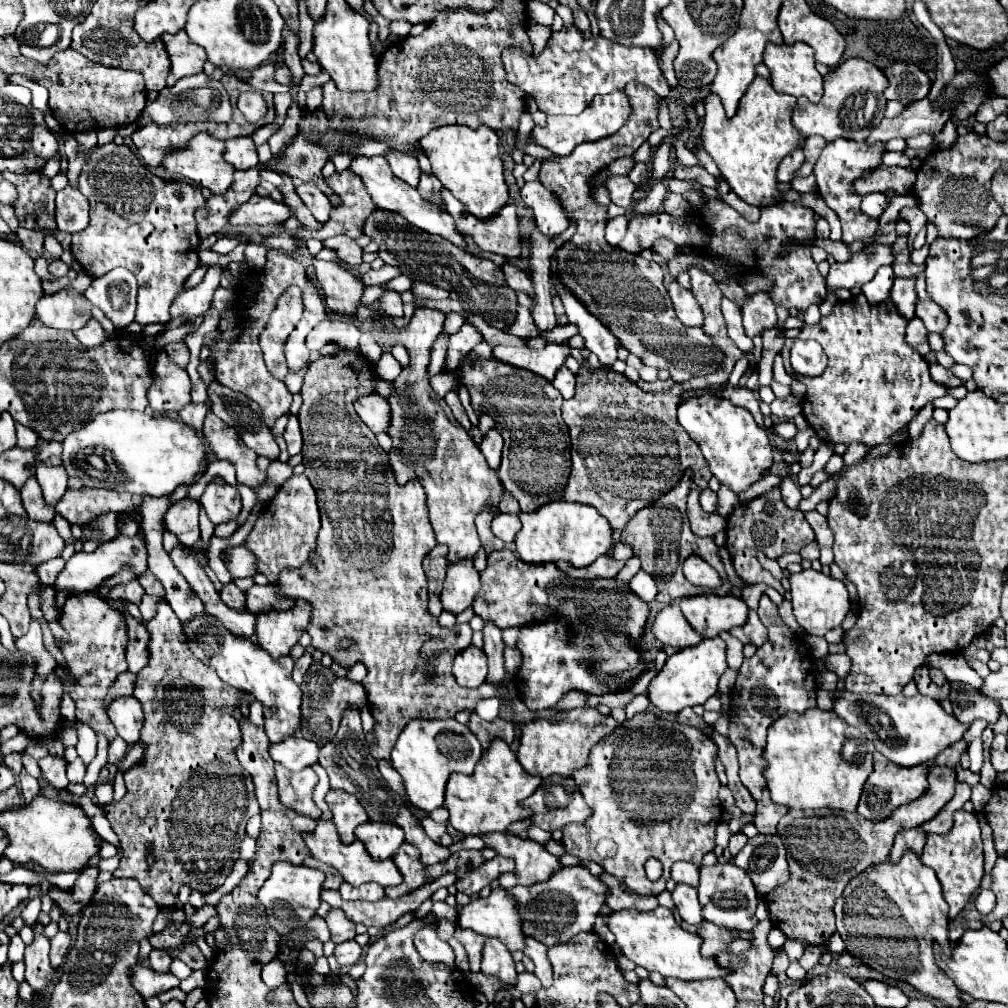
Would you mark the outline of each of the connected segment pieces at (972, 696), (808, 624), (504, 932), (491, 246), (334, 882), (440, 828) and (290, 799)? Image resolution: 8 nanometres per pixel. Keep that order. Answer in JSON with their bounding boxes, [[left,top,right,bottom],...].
[[950,682,1000,722],[790,568,850,636],[458,886,526,952],[458,204,522,258],[306,858,344,890],[420,815,446,844],[276,764,320,820]]

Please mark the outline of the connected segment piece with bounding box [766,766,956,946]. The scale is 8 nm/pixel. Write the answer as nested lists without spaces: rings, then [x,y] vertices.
[[[934,766],[928,774],[928,782],[930,788],[920,800],[914,800],[904,808],[896,808],[896,812],[892,812],[892,816],[884,822],[864,820],[858,812],[830,812],[822,816],[794,818],[790,814],[798,814],[798,810],[790,810],[780,820],[780,838],[788,854],[790,880],[766,896],[772,924],[778,926],[788,938],[816,946],[820,940],[826,942],[836,932],[832,908],[846,884],[866,868],[886,862],[900,828],[916,828],[932,820],[946,806],[946,802],[954,796],[956,768]]]

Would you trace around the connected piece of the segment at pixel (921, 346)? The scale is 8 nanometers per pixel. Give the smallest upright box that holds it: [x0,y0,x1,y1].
[906,318,930,354]

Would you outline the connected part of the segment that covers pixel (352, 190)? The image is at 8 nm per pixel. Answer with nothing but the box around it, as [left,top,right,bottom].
[298,168,374,240]

